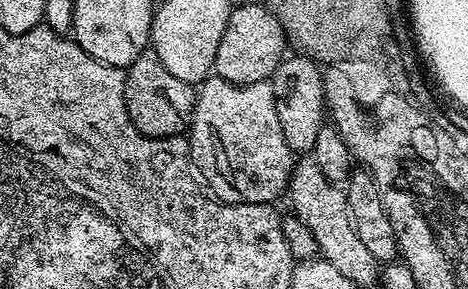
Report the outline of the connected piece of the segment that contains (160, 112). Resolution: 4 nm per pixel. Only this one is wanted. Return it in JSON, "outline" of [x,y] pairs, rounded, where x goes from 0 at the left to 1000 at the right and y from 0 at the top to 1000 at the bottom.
{"outline":[[[327,176],[301,183],[267,242],[269,298],[265,301],[265,343],[269,381],[282,412],[282,426],[310,474],[376,474],[395,464],[415,415],[415,356],[419,346],[419,308],[412,291],[393,273],[376,273],[350,218],[342,218],[342,190]]]}

